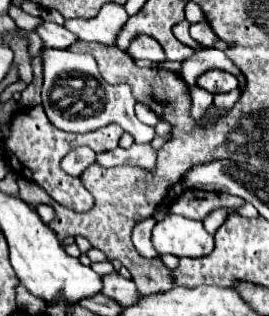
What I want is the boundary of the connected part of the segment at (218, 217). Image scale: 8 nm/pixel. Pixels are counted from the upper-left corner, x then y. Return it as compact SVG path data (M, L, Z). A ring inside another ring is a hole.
M217 208L203 218L203 226L213 234L215 228L219 228L227 220L227 216L231 216L231 214L237 214L237 210L235 208Z

